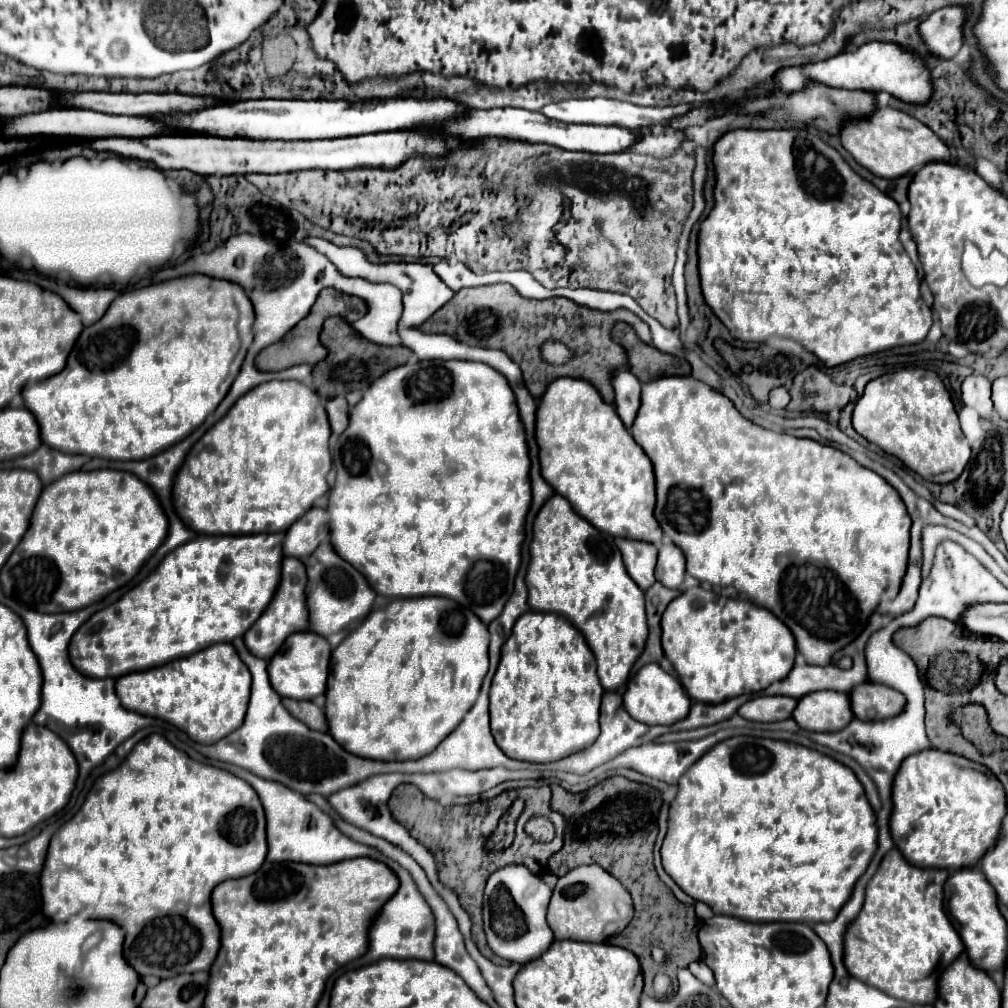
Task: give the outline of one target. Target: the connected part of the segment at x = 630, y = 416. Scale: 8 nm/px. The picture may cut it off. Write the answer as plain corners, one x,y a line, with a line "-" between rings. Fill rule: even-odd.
616,368
612,376
614,408
626,428
632,426
640,408
640,382
628,368

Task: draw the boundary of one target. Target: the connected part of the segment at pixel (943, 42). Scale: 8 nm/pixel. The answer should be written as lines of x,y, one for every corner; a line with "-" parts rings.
946,6
928,16
920,26
920,34
928,48
940,58
954,58
964,44
964,24
968,10
964,6

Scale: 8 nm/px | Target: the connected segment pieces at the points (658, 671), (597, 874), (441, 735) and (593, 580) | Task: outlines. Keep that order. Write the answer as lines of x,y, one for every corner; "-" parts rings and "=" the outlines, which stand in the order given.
658,664
642,666
628,682
624,692
624,708
626,712
644,724
674,724
688,716
692,700
684,692
678,678
666,674
=
580,866
558,878
548,906
548,924
554,940
604,942
608,936
622,932
632,920
634,908
626,888
600,866
=
402,598
372,610
370,616
332,650
324,706
330,736
334,736
346,752
366,756
368,760
418,760
430,754
476,702
488,672
488,638
486,624
468,608
464,614
464,608
448,598
=
554,494
546,500
534,520
526,588
528,606
532,610
562,614
584,634
596,656
602,688
622,688
632,664
642,654
648,626
644,614
644,592
634,584
634,580
630,580
614,536
598,532
572,510
566,498

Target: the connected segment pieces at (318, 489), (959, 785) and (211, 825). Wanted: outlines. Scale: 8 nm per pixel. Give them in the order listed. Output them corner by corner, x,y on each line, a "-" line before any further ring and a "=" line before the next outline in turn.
274,380
274,382
266,382
266,384
260,384
256,388
252,388
250,392
242,394
234,406
228,410
228,414
218,420
188,452
184,464
178,468
176,476
174,476
174,494
172,494
172,504
174,504
174,510
178,514
178,518
190,528
194,530
196,534
210,534
210,536
240,536
240,534
274,534
274,532
284,532
286,528
290,528
290,524
294,524
294,520
298,520
302,514
306,514
314,500
324,496
328,492
328,482
326,482
326,476
332,468
332,458
330,458
330,448
328,448
328,438
330,438
330,424
328,424
328,418
326,418
326,410
324,406
320,406
320,398
318,394
310,388
310,386
304,386
300,382
294,382
294,380
286,380
286,382
280,382
280,380
=
936,748
916,752
894,776
890,834
896,848
914,866
946,870
976,866
994,846
1004,816
1006,796
998,778
982,764
966,762
958,754
=
150,734
148,738
140,740
132,748
132,752
120,762
118,768
96,778
80,810
52,836
48,854
44,860
44,868
40,872
42,914
54,924
66,922
72,916
80,916
88,920
94,920
94,918
110,920
118,924
124,930
124,946
122,946
124,958
140,976
158,976
164,980
170,976
180,976
182,972
202,972
202,970
206,972
210,970
210,964
214,962
220,948
220,928
212,916
212,906
210,906
210,894
214,886
224,880
242,878
250,872
256,872
262,866
264,858
266,858
266,818
254,788
226,770
188,758
182,750
176,750
164,736

